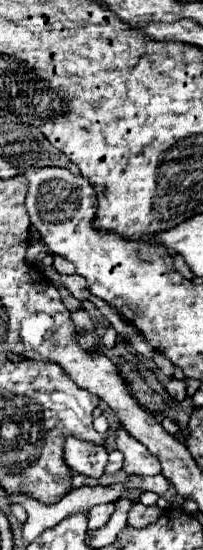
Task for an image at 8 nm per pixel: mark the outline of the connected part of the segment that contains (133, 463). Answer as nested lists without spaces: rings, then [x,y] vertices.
[[[122,426],[112,430],[112,434],[114,434],[116,448],[124,454],[122,472],[126,476],[134,476],[134,474],[136,476],[154,476],[154,474],[160,474],[158,458],[152,456],[142,442],[134,440],[134,436],[130,436]]]

